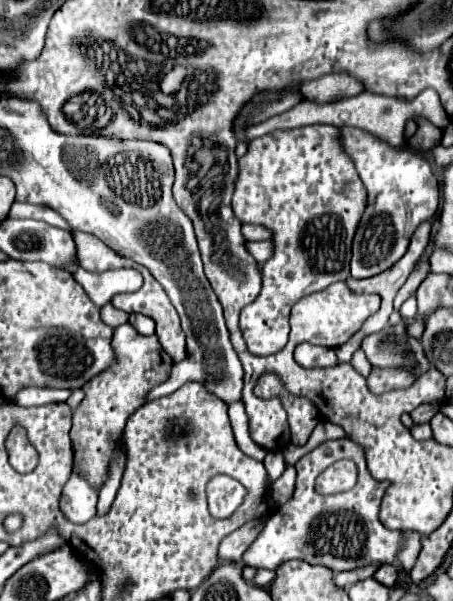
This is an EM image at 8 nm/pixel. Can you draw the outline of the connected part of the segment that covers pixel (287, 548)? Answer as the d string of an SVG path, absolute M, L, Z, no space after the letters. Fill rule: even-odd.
M335 439L317 445L311 453L301 457L295 463L297 485L287 503L283 503L265 523L263 531L257 535L253 545L243 555L245 565L277 569L289 559L299 559L309 565L323 565L331 571L351 571L365 565L383 565L397 563L397 555L405 545L401 531L389 531L379 521L379 507L385 497L389 481L377 481L369 475L365 465L365 451L351 439ZM339 459L355 461L359 477L353 489L321 495L315 491L315 479L321 471L333 465Z

